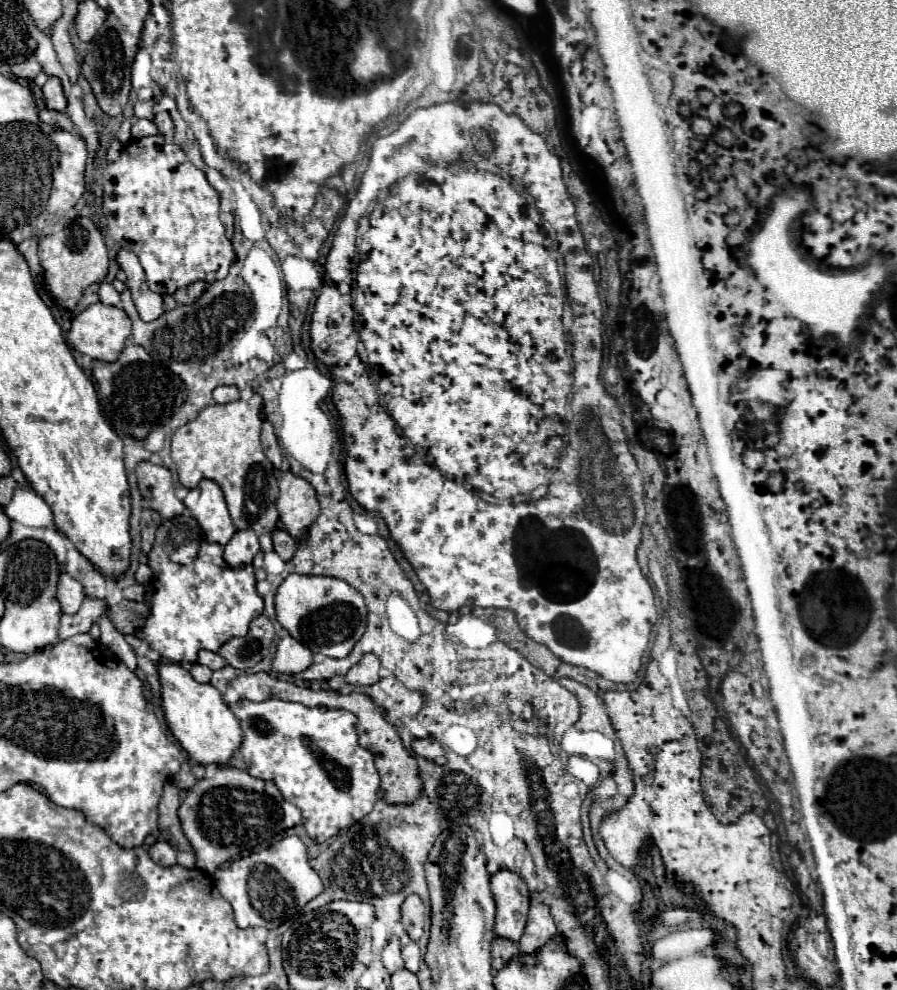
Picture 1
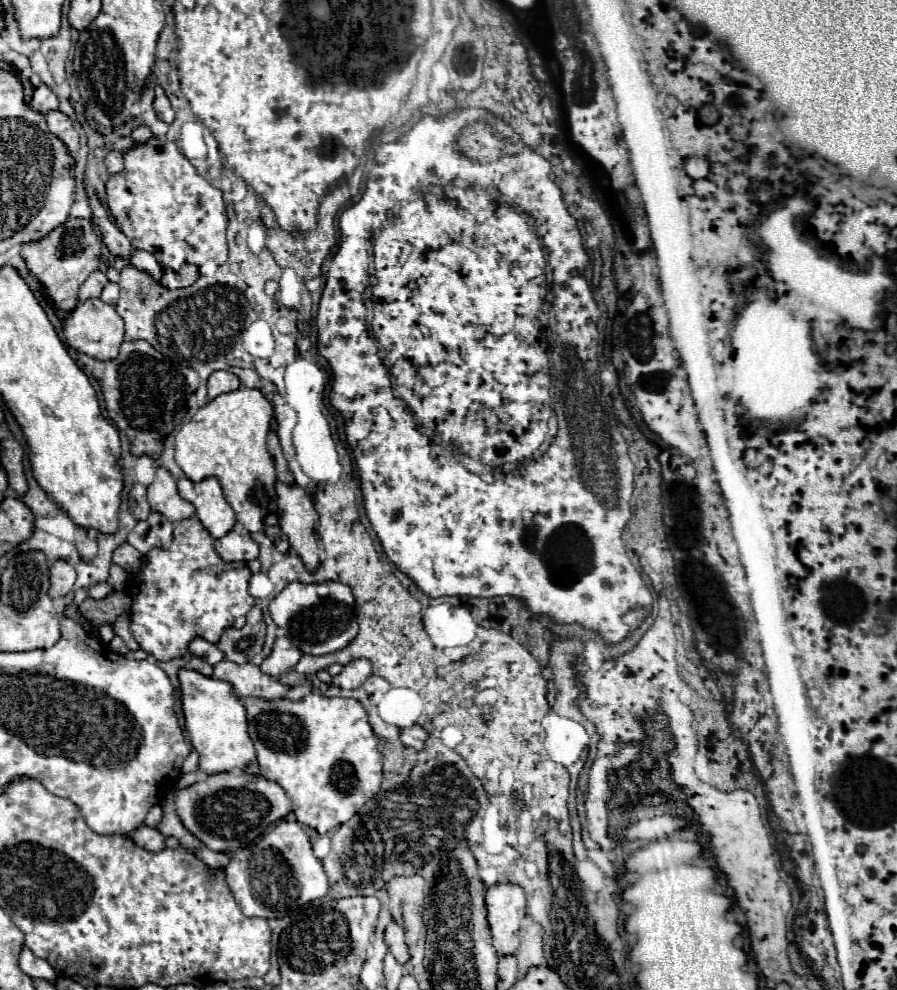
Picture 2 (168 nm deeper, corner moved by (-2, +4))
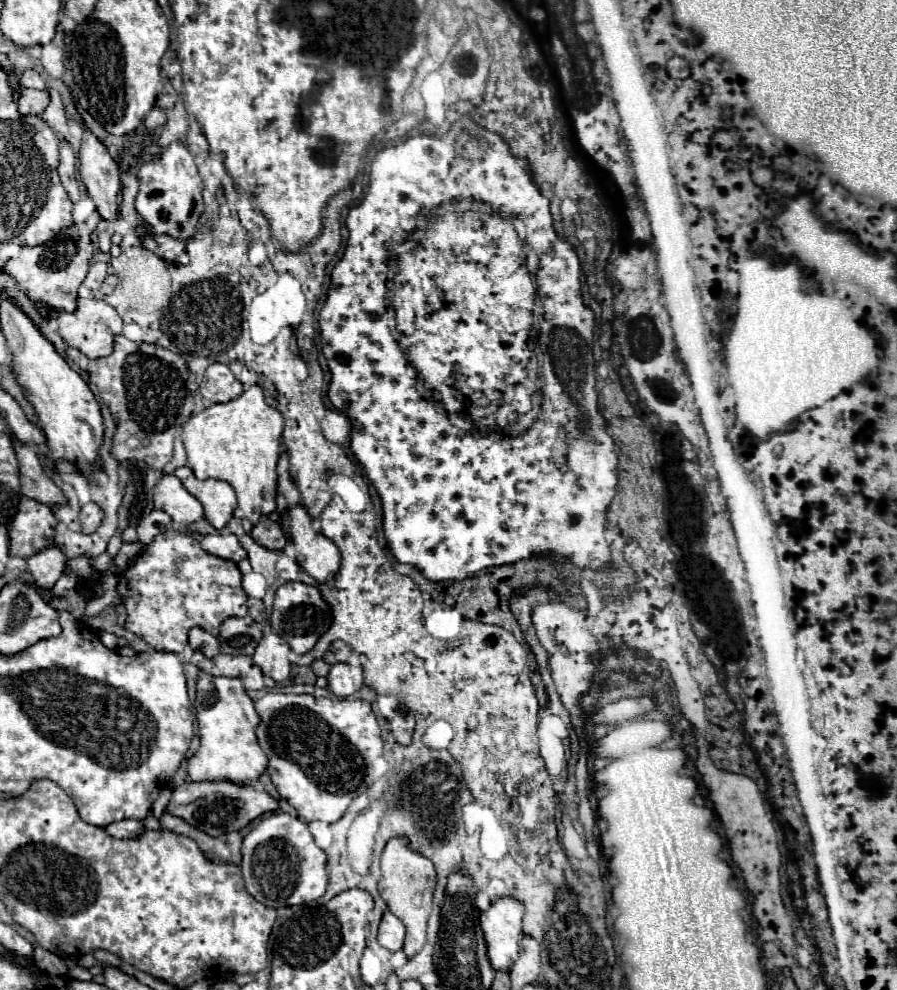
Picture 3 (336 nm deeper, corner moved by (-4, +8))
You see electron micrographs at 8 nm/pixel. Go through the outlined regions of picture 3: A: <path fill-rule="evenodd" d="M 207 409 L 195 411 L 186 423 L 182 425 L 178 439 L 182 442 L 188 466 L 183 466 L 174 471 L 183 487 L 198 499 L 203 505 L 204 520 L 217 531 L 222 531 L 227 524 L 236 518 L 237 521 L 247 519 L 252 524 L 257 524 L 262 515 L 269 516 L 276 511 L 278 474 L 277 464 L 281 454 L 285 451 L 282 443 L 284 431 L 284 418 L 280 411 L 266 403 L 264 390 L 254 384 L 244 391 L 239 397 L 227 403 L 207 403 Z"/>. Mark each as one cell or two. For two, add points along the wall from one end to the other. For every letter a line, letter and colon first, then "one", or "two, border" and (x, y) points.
A: two, border (188, 466), (198, 478), (224, 480), (233, 489), (236, 497), (234, 517)

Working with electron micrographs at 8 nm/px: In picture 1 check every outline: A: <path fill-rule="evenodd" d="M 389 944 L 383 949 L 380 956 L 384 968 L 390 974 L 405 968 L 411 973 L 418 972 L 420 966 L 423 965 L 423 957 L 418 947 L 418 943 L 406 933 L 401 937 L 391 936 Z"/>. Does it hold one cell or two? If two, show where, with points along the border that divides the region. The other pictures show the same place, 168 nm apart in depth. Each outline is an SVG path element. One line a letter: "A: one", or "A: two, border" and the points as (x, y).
A: two, border (399, 937), (400, 954), (404, 967)

